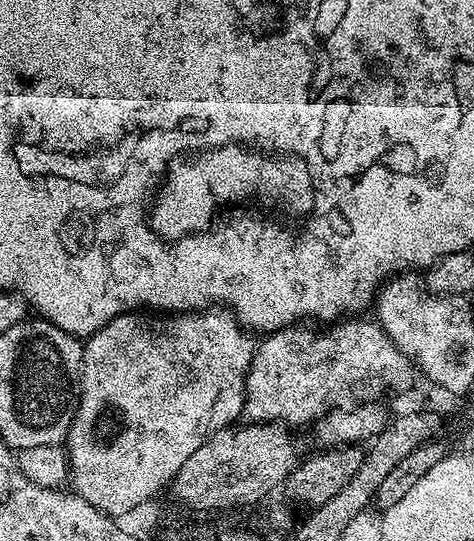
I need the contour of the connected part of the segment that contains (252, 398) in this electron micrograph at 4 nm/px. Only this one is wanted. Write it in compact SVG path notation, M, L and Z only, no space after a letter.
M340 319L326 327L315 327L319 329L306 329L306 324L296 323L276 333L266 334L258 342L257 352L247 372L247 394L243 400L242 416L251 423L286 423L296 427L322 416L328 406L379 403L386 393L409 390L417 378L414 364L396 347L393 339L389 339L382 325L374 320L359 320L363 319Z

